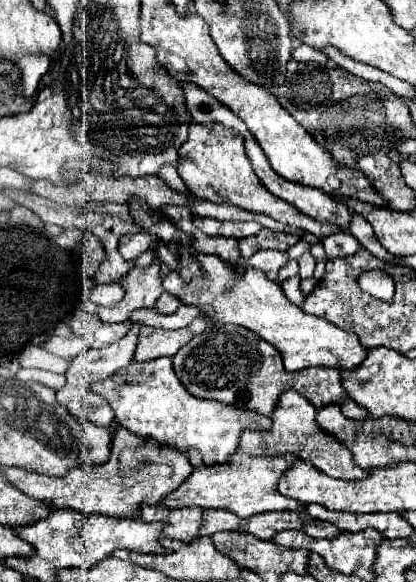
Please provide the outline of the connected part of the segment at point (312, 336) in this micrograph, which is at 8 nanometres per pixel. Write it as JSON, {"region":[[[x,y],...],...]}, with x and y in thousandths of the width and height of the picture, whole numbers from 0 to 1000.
{"region":[[[471,435],[471,445],[486,462],[486,476],[462,476],[462,483],[438,483],[428,466],[404,469],[394,476],[394,497],[428,510],[447,524],[476,527],[505,548],[534,555],[567,555],[582,558],[635,586],[659,593],[683,620],[688,637],[721,637],[736,631],[817,631],[817,634],[851,634],[861,631],[875,613],[880,600],[861,589],[856,576],[822,569],[764,548],[755,541],[736,541],[721,527],[697,521],[663,483],[649,483],[630,473],[630,466],[582,455],[558,455],[524,438],[490,438]]]}

